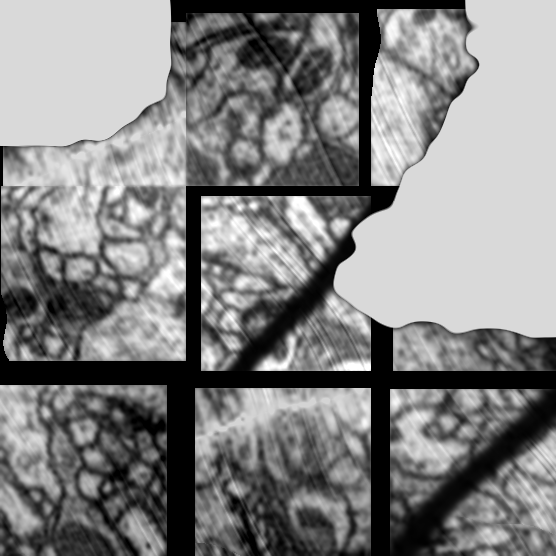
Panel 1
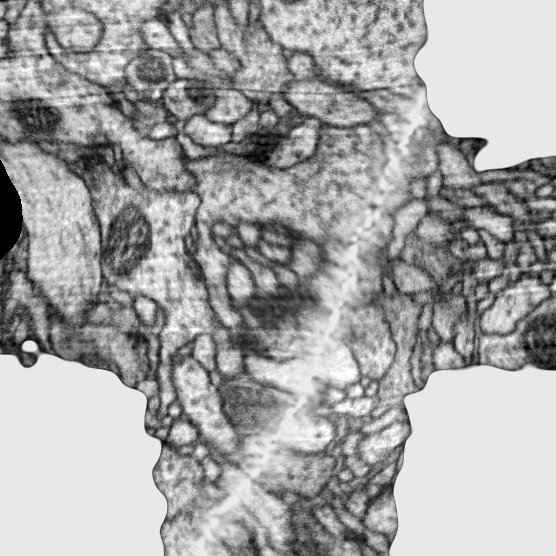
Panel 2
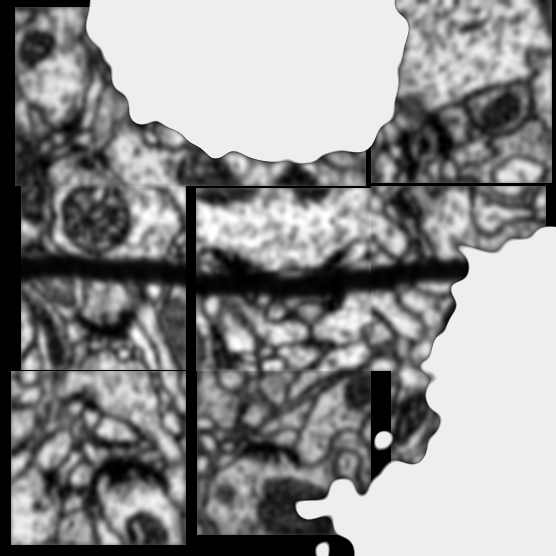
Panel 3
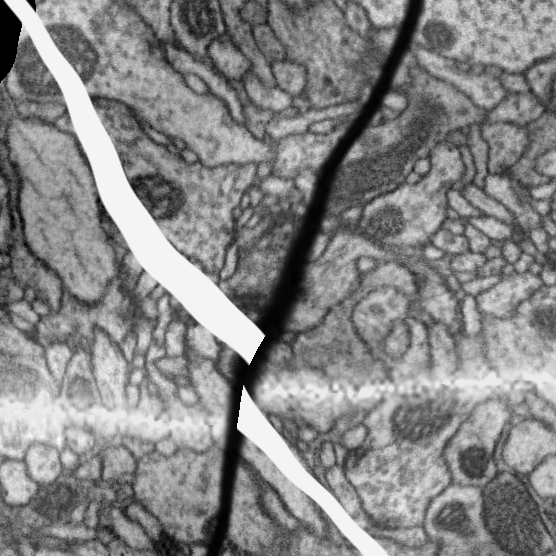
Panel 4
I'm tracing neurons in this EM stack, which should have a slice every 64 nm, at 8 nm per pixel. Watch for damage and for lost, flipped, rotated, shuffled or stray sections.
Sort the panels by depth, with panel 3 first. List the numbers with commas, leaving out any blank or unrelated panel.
3, 1, 2, 4

